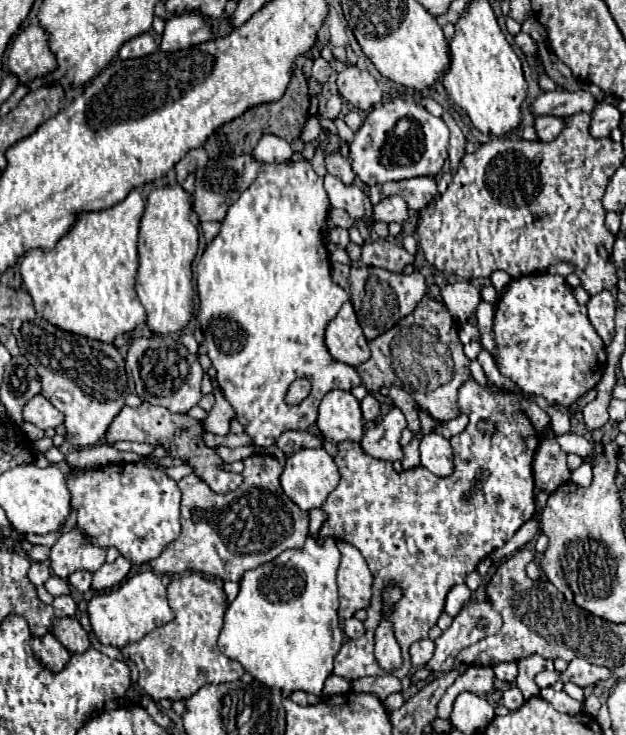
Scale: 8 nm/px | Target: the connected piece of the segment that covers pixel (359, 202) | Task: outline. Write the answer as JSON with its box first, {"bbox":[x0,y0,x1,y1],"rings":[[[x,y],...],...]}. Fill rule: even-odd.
{"bbox":[324,174,364,220],"rings":[[[326,174],[324,188],[328,192],[332,208],[344,208],[354,220],[364,218],[364,192],[356,184],[344,184],[340,178]]]}

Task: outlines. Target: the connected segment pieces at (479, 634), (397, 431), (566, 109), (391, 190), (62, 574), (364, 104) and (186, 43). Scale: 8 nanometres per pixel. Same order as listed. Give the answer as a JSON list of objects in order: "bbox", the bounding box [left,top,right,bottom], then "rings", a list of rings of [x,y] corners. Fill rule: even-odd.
[{"bbox":[426,600,502,672],"rings":[[[474,600],[460,610],[460,614],[452,620],[450,628],[442,632],[436,640],[436,652],[432,660],[426,664],[430,672],[450,672],[454,670],[456,654],[476,644],[478,640],[498,634],[502,628],[502,616],[488,600]]]},{"bbox":[360,408,406,460],"rings":[[[392,408],[374,430],[366,430],[360,448],[376,460],[402,460],[402,446],[398,444],[402,430],[406,428],[406,418],[402,410]]]},{"bbox":[530,90,596,118],"rings":[[[554,90],[554,92],[540,92],[538,98],[532,100],[530,110],[534,116],[558,116],[558,118],[566,118],[572,116],[576,112],[586,112],[590,114],[594,110],[596,102],[592,98],[592,94],[584,92],[584,90],[576,90],[576,92],[568,92],[568,90]]]},{"bbox":[370,176,436,210],"rings":[[[418,176],[400,182],[384,182],[370,186],[370,202],[378,204],[386,196],[402,196],[412,210],[422,210],[436,196],[436,178],[434,176]]]},{"bbox":[50,526,106,578],"rings":[[[74,526],[70,532],[64,532],[56,544],[50,548],[50,568],[58,578],[68,578],[72,572],[76,570],[88,570],[88,572],[96,572],[102,564],[106,562],[106,550],[102,546],[96,546],[90,542],[90,538],[78,528]]]},{"bbox":[338,66,382,110],"rings":[[[348,66],[338,74],[338,92],[344,100],[348,100],[358,110],[372,110],[382,100],[382,90],[378,82],[370,76],[368,70],[360,70],[358,66]]]},{"bbox":[160,12,214,52],"rings":[[[184,12],[166,20],[160,48],[164,52],[176,52],[198,46],[214,38],[212,26],[198,12]]]}]

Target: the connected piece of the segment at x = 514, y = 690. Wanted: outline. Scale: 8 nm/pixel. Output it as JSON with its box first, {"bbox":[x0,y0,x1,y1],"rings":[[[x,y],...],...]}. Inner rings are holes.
{"bbox":[502,684,524,710],"rings":[[[512,684],[512,686],[508,688],[508,692],[504,692],[502,702],[506,704],[508,710],[518,710],[518,708],[524,704],[524,696],[522,696],[520,688],[518,688],[516,684]]]}

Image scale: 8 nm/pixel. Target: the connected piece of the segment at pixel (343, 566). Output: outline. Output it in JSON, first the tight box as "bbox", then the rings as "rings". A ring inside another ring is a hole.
{"bbox":[338,542,372,620],"rings":[[[338,542],[338,550],[342,554],[342,562],[338,568],[338,596],[340,596],[338,616],[342,620],[352,618],[354,612],[360,608],[368,608],[372,574],[368,570],[366,560],[354,546]]]}

